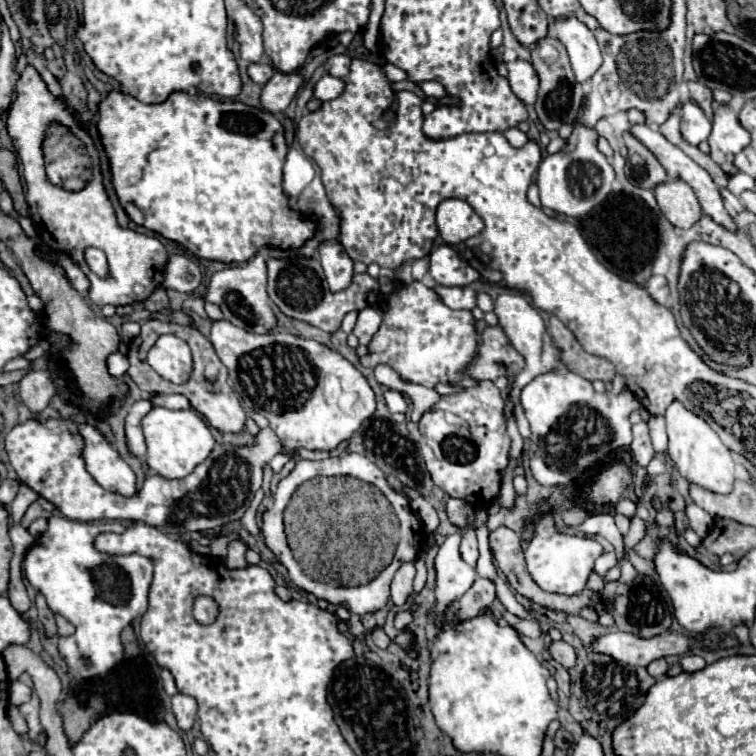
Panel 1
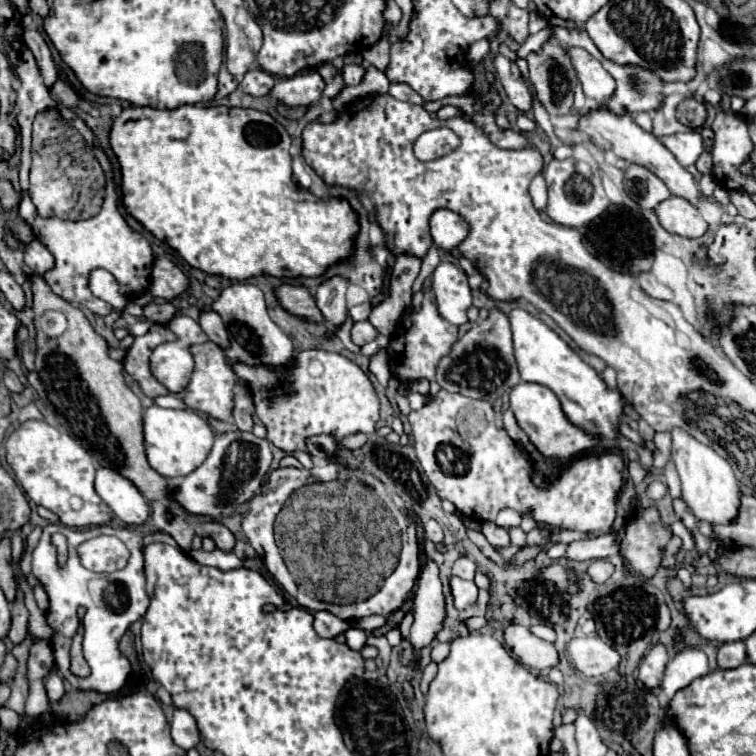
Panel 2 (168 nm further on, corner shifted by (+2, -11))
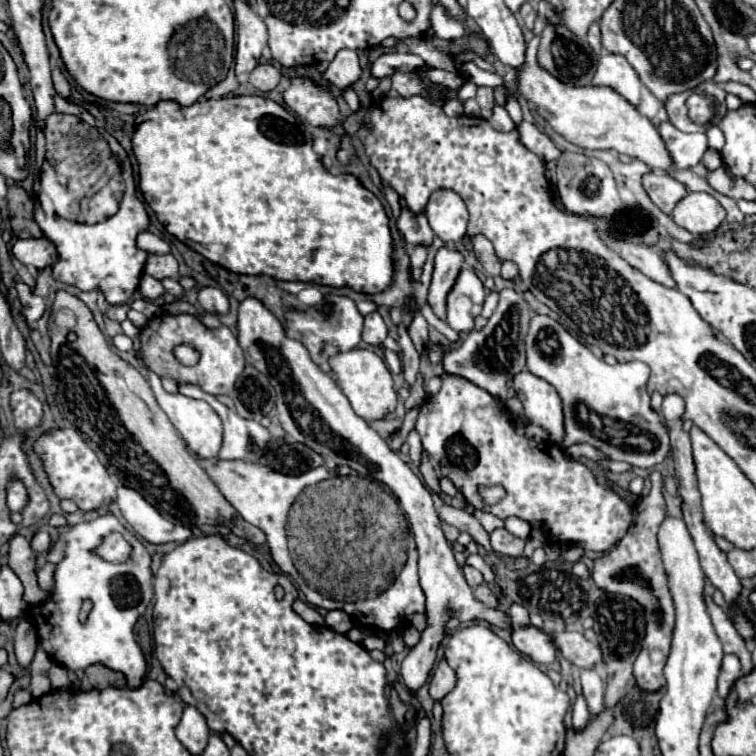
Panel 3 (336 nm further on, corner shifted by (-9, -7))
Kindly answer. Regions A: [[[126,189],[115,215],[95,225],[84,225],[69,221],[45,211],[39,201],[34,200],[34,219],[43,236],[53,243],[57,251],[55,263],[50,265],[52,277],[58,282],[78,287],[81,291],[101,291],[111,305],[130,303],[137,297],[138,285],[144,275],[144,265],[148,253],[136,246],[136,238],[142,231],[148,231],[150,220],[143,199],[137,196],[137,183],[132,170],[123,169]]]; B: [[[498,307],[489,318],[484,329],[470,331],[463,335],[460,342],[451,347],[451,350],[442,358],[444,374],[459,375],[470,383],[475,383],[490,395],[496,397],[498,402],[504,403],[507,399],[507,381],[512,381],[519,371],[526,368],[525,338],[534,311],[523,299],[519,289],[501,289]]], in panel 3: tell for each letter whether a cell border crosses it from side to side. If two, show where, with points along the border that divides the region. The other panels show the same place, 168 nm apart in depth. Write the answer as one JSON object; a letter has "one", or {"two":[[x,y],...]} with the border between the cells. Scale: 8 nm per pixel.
{"A":"one","B":"one"}

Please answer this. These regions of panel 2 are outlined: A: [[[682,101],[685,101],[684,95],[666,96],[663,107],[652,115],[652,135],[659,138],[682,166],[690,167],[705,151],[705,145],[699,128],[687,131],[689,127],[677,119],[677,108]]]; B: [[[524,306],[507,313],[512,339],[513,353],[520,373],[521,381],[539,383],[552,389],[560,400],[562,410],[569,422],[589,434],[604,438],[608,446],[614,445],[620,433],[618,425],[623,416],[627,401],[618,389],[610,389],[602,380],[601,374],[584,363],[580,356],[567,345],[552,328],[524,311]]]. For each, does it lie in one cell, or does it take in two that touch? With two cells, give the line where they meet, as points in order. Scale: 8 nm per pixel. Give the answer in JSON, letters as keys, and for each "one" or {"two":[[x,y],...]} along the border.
{"A":{"two":[[686,131],[677,131],[674,134],[664,135],[659,138]]},"B":"one"}

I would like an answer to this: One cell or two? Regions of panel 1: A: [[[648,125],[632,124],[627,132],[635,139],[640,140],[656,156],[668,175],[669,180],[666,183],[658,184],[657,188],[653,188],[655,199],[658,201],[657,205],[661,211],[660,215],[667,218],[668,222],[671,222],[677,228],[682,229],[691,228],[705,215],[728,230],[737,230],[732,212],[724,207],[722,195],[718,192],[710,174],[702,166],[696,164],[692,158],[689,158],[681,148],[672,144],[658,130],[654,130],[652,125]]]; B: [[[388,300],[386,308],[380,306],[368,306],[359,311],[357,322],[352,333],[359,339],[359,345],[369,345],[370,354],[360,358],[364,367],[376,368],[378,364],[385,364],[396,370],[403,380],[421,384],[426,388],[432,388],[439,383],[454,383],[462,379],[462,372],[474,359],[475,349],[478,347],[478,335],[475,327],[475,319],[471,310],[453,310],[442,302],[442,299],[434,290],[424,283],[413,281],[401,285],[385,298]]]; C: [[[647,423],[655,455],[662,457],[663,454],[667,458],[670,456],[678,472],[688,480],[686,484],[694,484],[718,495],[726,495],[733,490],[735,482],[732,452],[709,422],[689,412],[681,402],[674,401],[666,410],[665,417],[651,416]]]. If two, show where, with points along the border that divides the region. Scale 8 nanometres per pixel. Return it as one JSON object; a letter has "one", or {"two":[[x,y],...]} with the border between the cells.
{"A":{"two":[[669,179],[680,178],[693,191],[701,211],[705,214]]},"B":{"two":[[382,308],[381,324],[372,336],[369,344]]},"C":{"two":[[665,417],[668,439],[666,455]]}}

